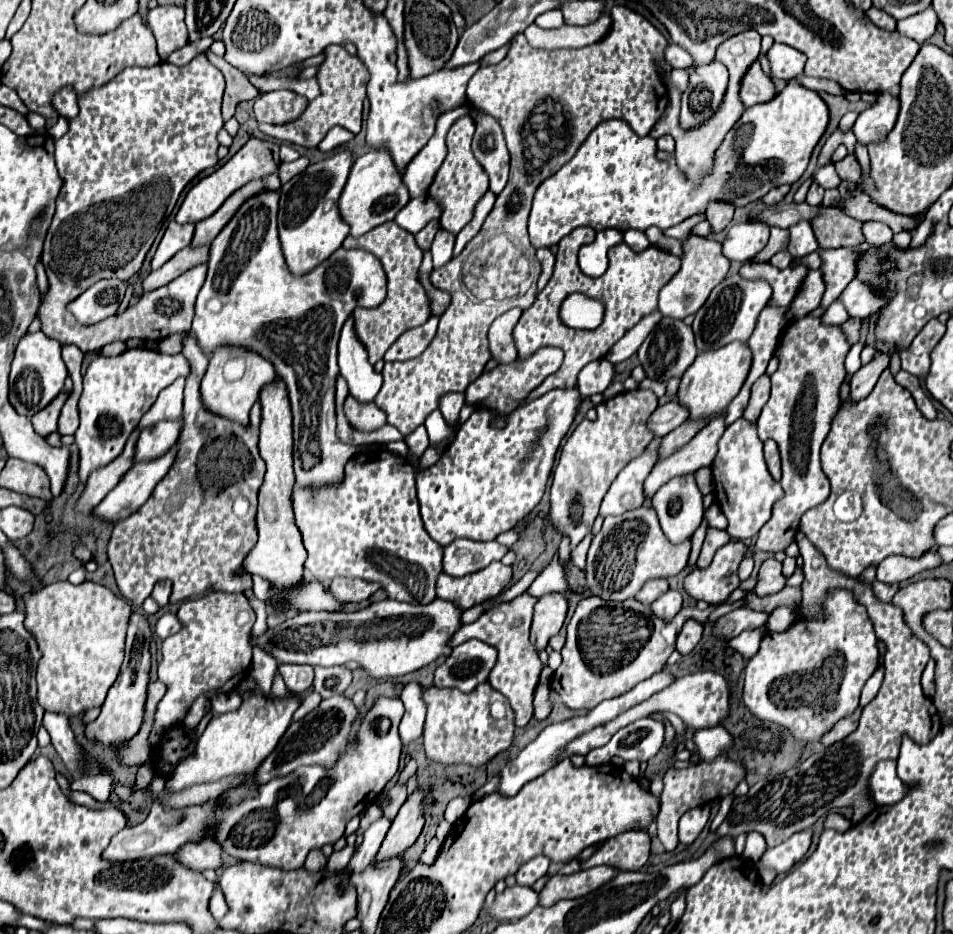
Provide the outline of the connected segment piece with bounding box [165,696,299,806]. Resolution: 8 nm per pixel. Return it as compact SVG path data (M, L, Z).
M253 696L245 700L239 710L213 716L205 732L199 736L195 750L167 778L167 784L165 784L167 792L181 792L195 784L207 784L207 782L217 782L231 776L243 776L245 778L243 784L225 790L219 798L225 802L225 806L231 806L241 802L243 798L257 796L259 786L253 782L255 772L263 764L261 760L265 760L275 750L277 742L281 740L287 726L291 724L291 716L297 710L297 706L299 706L297 698L265 700L263 696Z

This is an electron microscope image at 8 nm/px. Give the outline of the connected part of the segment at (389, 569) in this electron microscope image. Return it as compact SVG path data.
M373 446L363 452L357 452L345 466L345 480L339 486L317 490L295 488L293 510L297 528L301 528L301 536L309 552L305 568L317 580L327 582L337 576L347 576L361 578L367 582L379 582L391 600L409 604L427 604L435 598L435 580L441 572L443 548L429 536L423 526L415 492L415 470L407 458L401 458L383 446Z

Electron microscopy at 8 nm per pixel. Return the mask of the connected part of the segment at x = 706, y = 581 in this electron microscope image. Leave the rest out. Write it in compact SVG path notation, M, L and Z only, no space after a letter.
M739 540L727 542L713 556L707 568L695 568L683 580L683 588L695 600L705 600L707 604L725 602L727 596L739 586L739 564L745 558L747 546Z

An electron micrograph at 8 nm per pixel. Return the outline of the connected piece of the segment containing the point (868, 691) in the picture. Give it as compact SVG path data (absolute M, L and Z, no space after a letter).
M881 664L877 670L875 670L875 674L869 678L866 682L860 696L860 706L866 706L879 692L879 688L881 688L881 682L883 682L883 676L885 676L885 666Z

